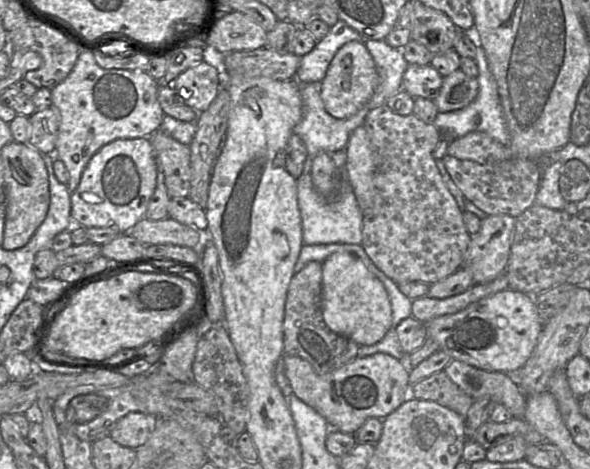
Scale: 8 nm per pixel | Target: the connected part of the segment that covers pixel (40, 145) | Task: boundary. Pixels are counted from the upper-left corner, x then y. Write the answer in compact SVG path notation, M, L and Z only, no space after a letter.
M52 107L36 110L30 117L30 138L28 144L41 152L50 153L55 149L59 129L59 115Z

